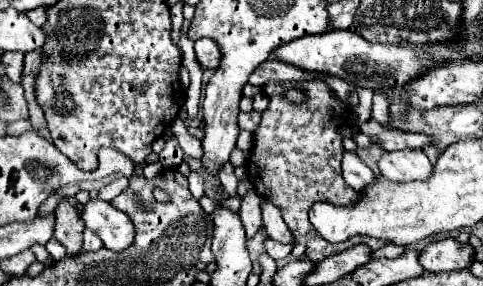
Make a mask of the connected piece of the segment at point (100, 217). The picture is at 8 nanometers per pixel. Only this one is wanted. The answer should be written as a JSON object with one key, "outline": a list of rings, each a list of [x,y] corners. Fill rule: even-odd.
{"outline":[[[90,199],[80,211],[80,217],[86,229],[94,231],[104,241],[104,247],[112,251],[122,251],[134,241],[132,221],[108,201]]]}

